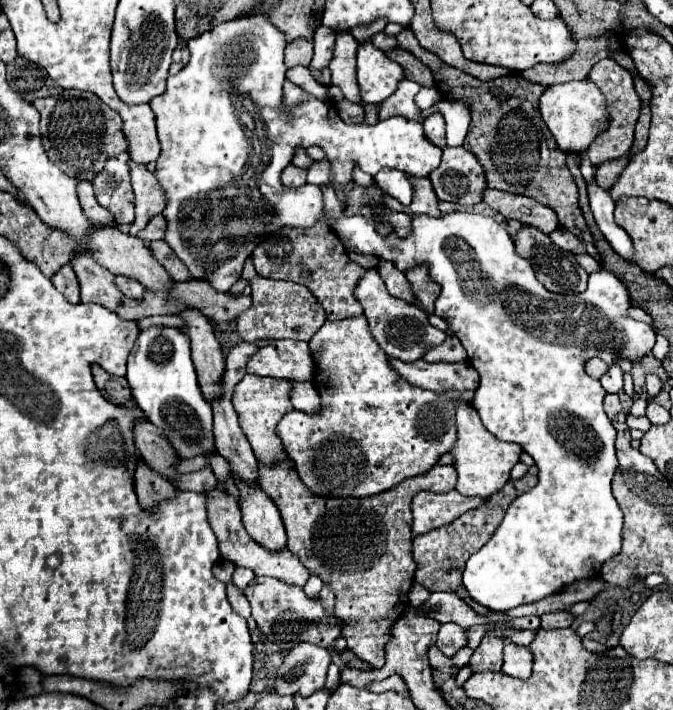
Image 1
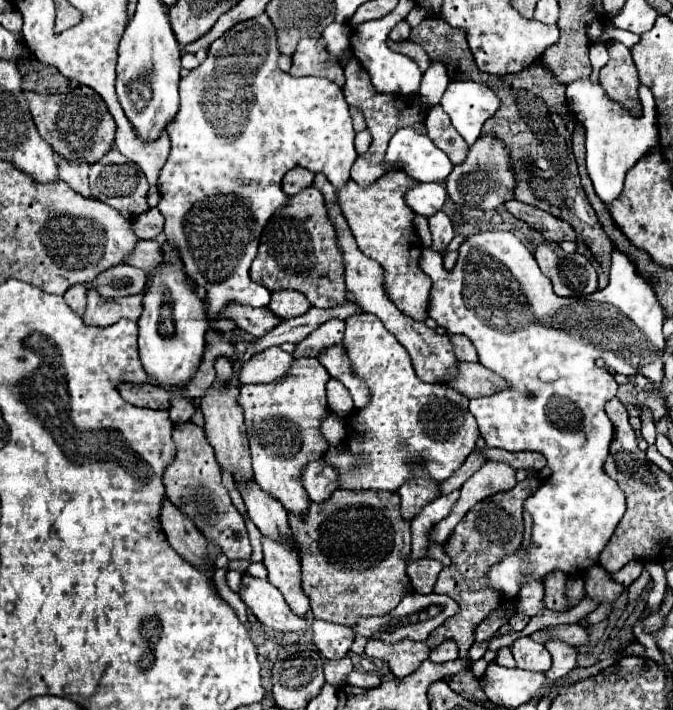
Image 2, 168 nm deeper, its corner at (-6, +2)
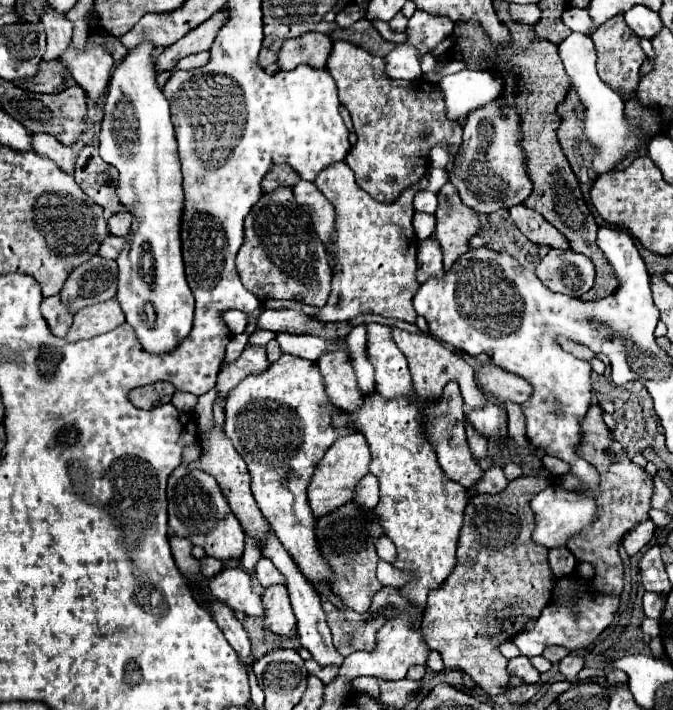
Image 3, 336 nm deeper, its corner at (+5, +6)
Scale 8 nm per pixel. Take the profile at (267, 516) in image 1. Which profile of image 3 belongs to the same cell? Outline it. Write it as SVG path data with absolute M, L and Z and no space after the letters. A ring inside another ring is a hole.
M284 585L268 587L262 595L264 601L264 627L278 637L298 637L296 617Z

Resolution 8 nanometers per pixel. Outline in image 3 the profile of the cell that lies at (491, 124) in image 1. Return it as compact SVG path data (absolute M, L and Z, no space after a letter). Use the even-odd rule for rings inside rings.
M496 1L496 13L498 13L500 23L504 23L510 29L512 41L504 43L504 47L496 47L488 39L488 35L484 33L478 21L456 23L456 29L454 29L456 43L452 47L452 53L458 59L466 61L468 67L472 69L480 69L482 61L496 63L492 71L498 71L498 75L504 79L504 93L500 99L514 105L522 115L522 135L524 135L524 151L528 157L528 175L534 183L534 191L524 201L524 205L530 209L536 209L552 225L556 225L570 239L570 247L576 253L582 253L592 259L592 263L596 265L596 287L592 287L588 295L582 295L582 299L584 301L604 299L616 291L618 279L614 275L612 265L608 263L608 259L596 245L598 225L590 209L586 207L586 201L578 187L578 179L572 173L570 163L556 139L556 131L560 127L560 117L556 115L556 107L558 103L564 101L568 85L570 85L570 77L558 55L558 45L536 39L530 25L512 23L508 15L508 3Z

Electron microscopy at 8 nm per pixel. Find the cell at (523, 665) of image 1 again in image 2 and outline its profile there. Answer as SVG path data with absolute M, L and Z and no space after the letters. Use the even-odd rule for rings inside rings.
M521 637L511 645L513 657L519 669L547 671L551 667L551 655L541 643L533 643L529 637Z

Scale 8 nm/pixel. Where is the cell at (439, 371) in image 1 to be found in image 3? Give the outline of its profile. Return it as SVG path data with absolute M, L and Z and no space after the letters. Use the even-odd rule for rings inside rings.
M488 365L480 369L478 383L484 389L484 393L500 399L500 401L514 401L518 405L526 403L534 389L528 381L524 381L520 375L508 373L496 365Z

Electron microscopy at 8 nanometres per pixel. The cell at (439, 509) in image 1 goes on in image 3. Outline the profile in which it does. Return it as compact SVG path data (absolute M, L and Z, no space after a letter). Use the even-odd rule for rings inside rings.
M382 536L376 541L376 551L378 551L378 557L386 559L388 563L392 563L396 559L396 547L386 536Z

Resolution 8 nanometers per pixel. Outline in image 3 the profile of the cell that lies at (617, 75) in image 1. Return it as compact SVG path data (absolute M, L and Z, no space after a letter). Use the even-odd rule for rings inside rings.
M618 13L616 17L612 17L604 25L600 25L598 31L592 35L592 41L594 41L596 51L598 51L598 75L600 75L600 79L606 85L610 85L614 91L634 93L638 83L640 83L638 73L640 73L640 65L644 63L646 55L640 47L638 35L634 35L634 31L626 25L624 13Z

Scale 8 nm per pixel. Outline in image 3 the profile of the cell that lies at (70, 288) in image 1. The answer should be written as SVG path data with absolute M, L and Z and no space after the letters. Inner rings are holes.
M58 295L46 297L40 305L40 311L56 337L64 337L68 333L68 329L72 325L72 315L70 315L68 307L64 307L64 303L60 301Z

